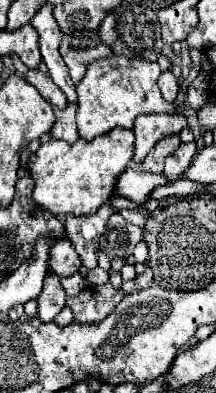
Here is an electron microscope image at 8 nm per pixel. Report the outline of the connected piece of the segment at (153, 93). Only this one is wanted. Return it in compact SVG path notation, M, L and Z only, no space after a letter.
M110 56L94 60L88 66L82 82L76 84L78 92L78 134L84 140L94 140L96 136L108 134L112 128L132 128L136 116L140 114L176 114L176 102L166 102L156 86L160 76L158 62L148 62L142 58Z

